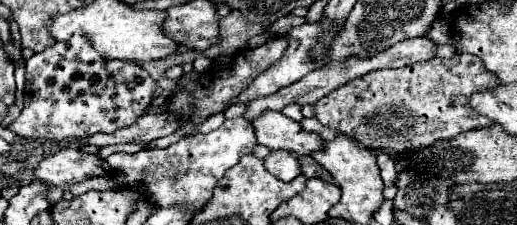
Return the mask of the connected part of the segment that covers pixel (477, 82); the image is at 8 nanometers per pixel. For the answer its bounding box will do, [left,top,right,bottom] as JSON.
[314,53,500,153]

